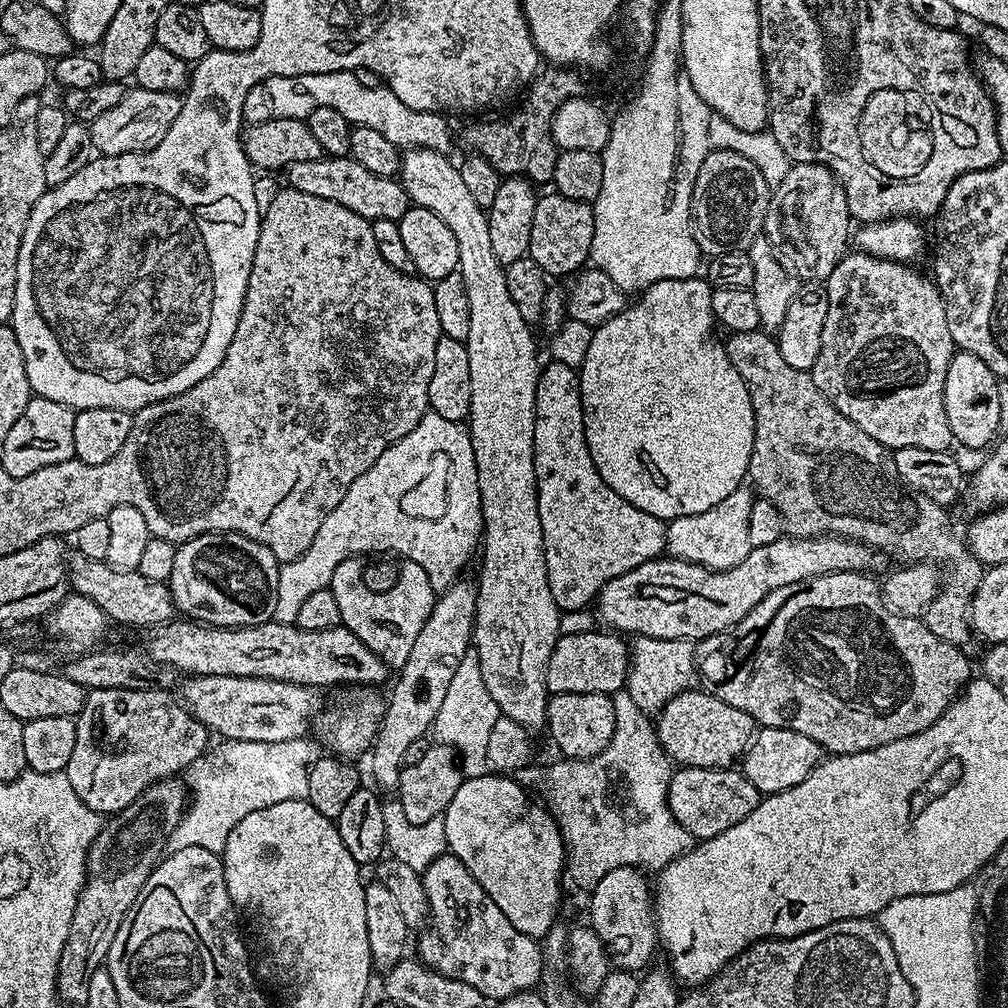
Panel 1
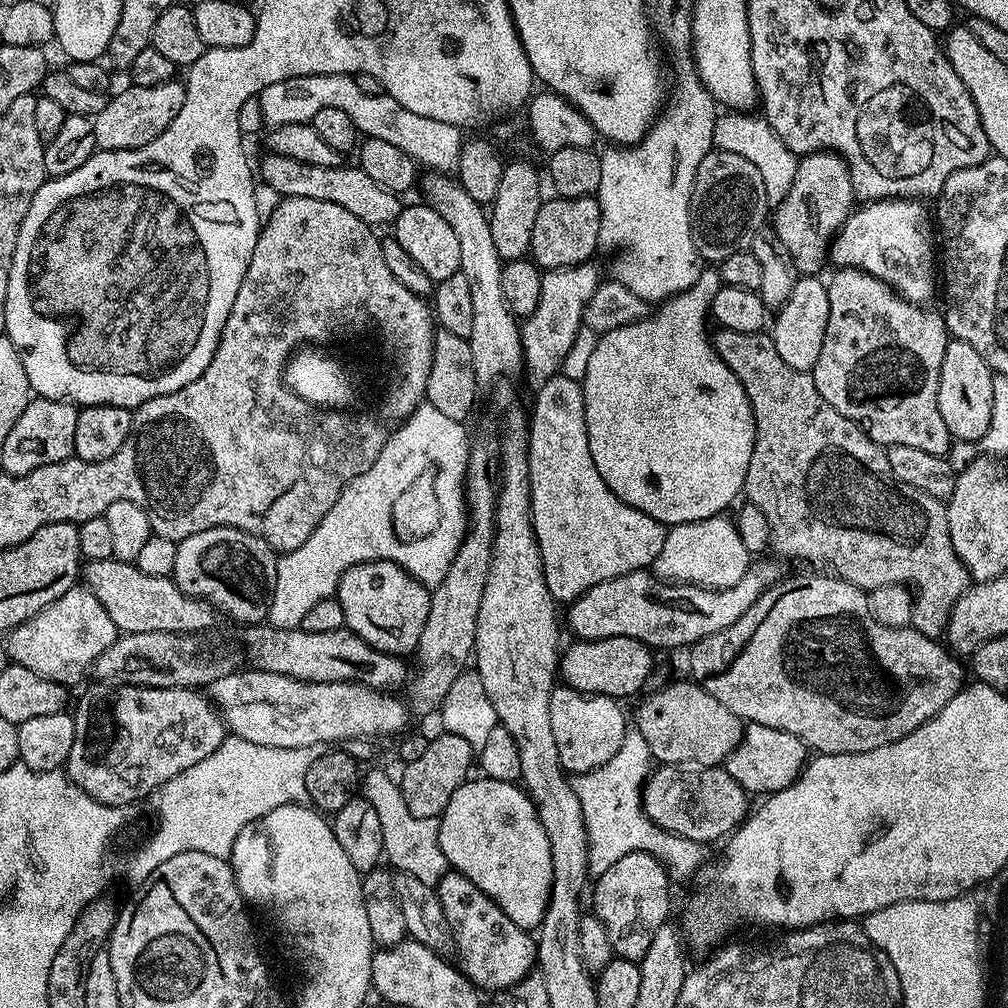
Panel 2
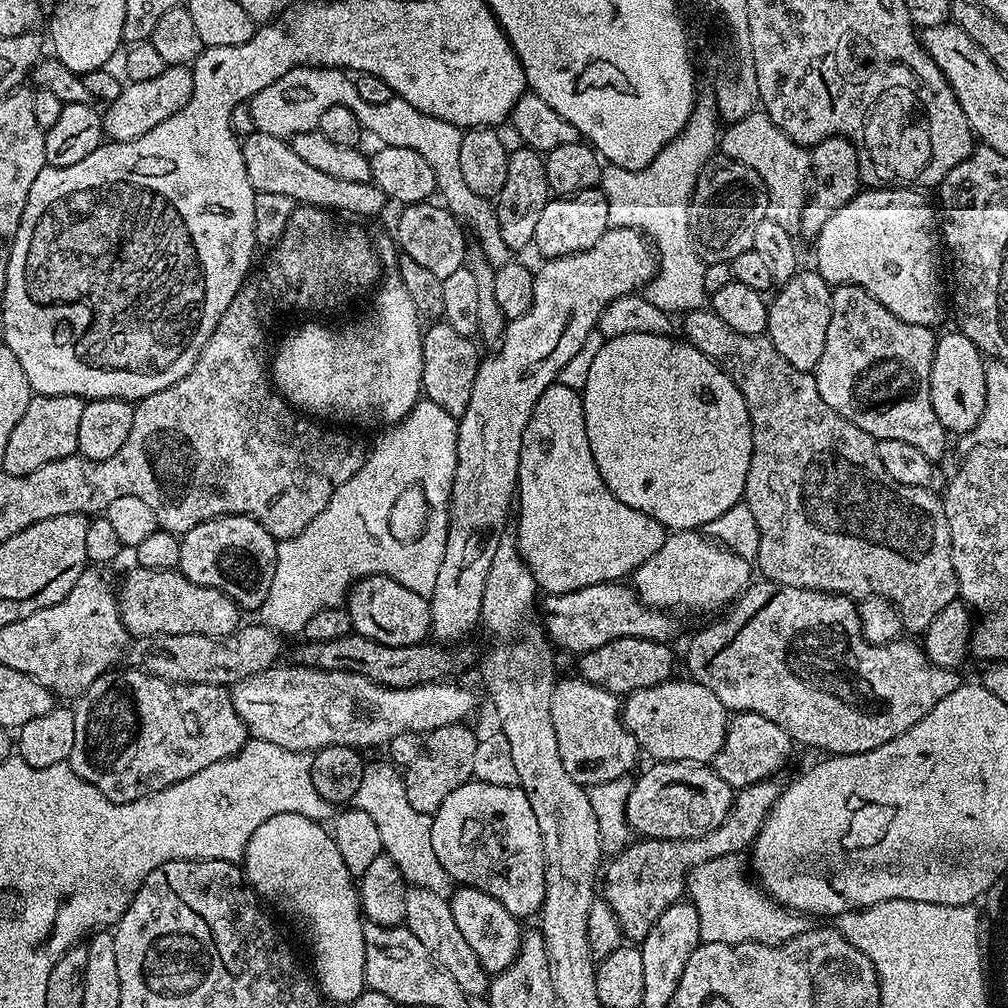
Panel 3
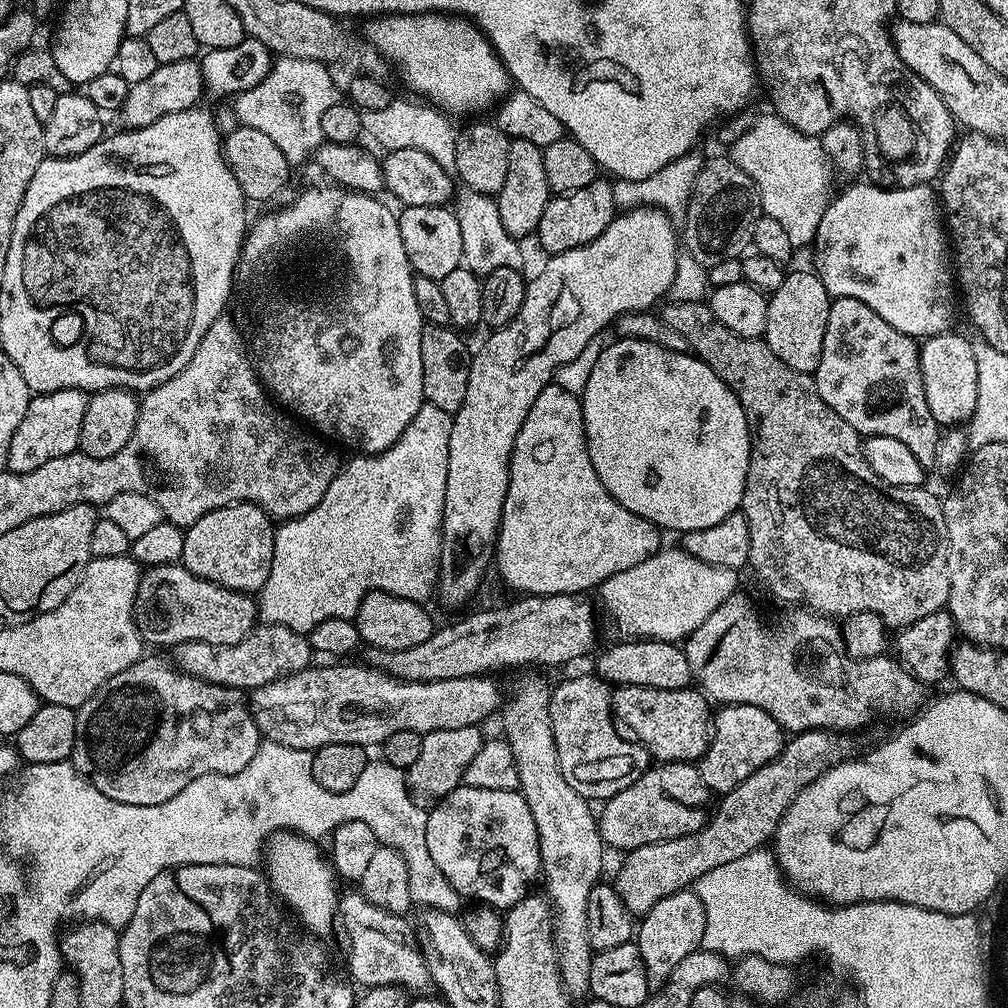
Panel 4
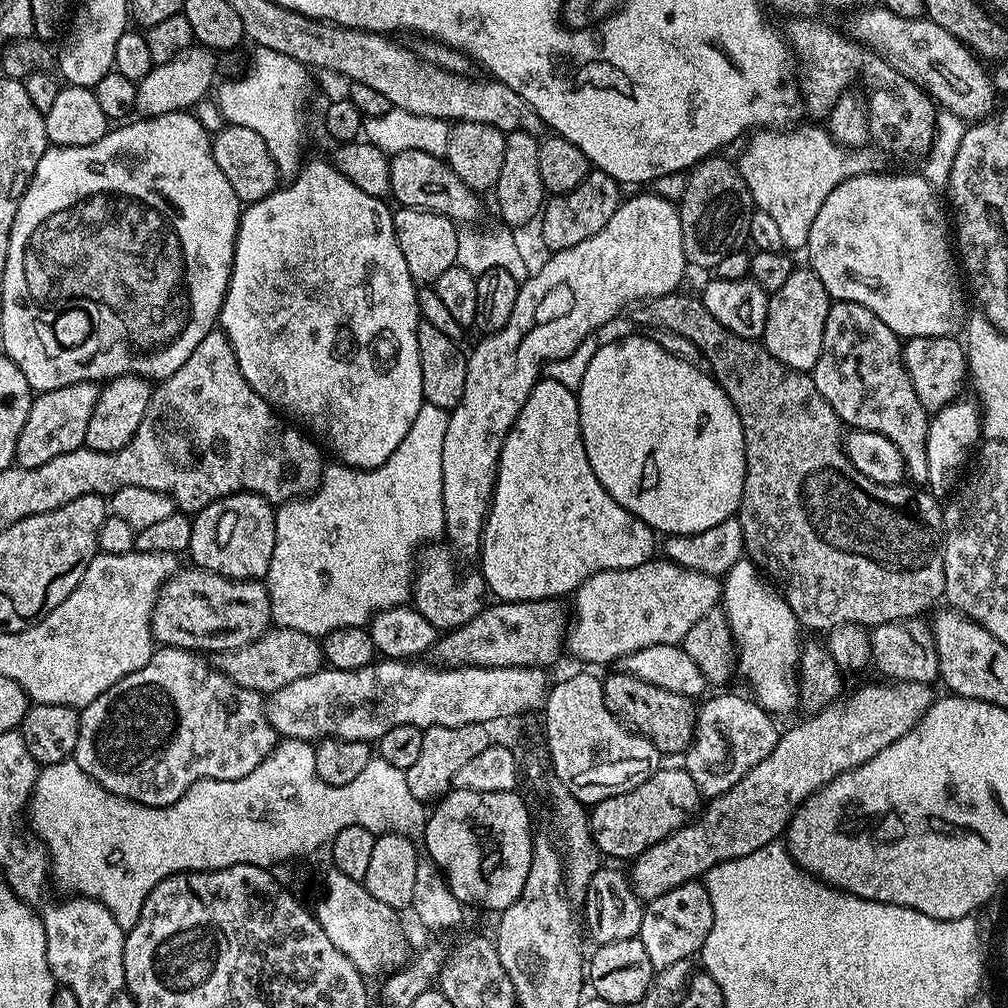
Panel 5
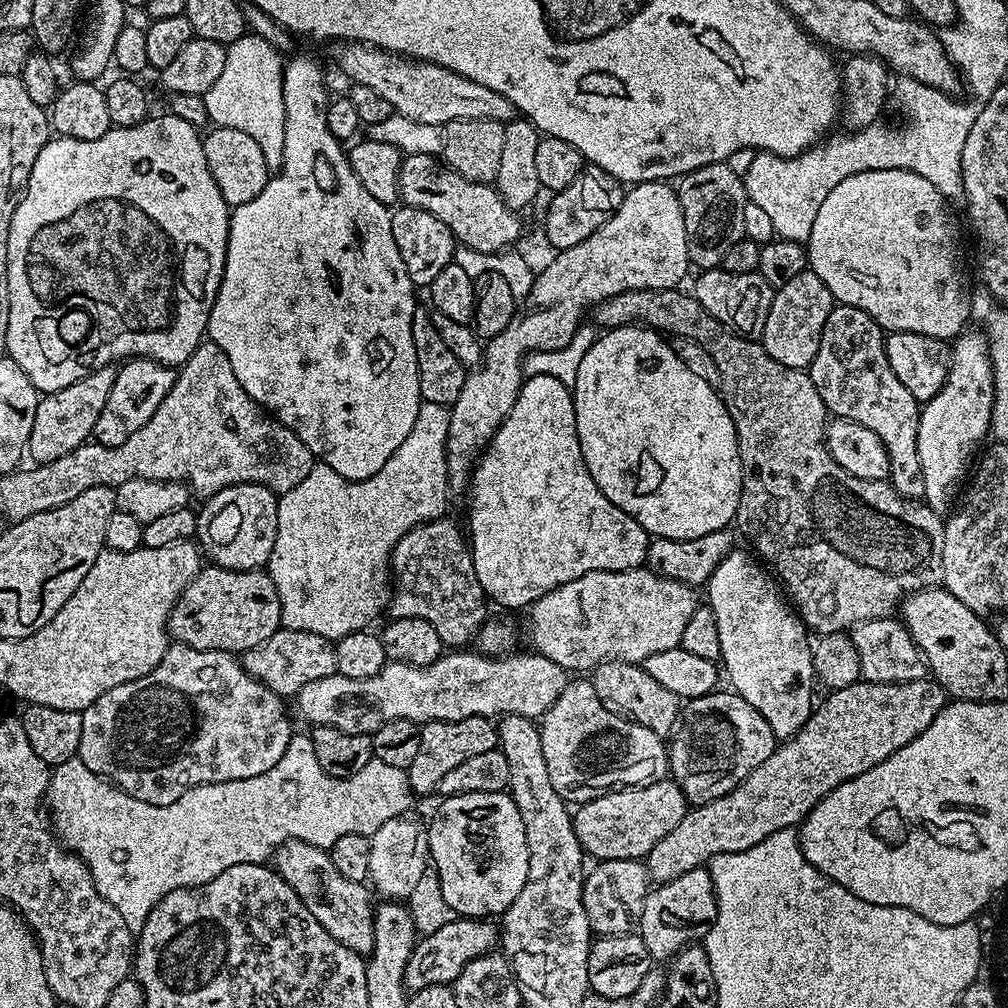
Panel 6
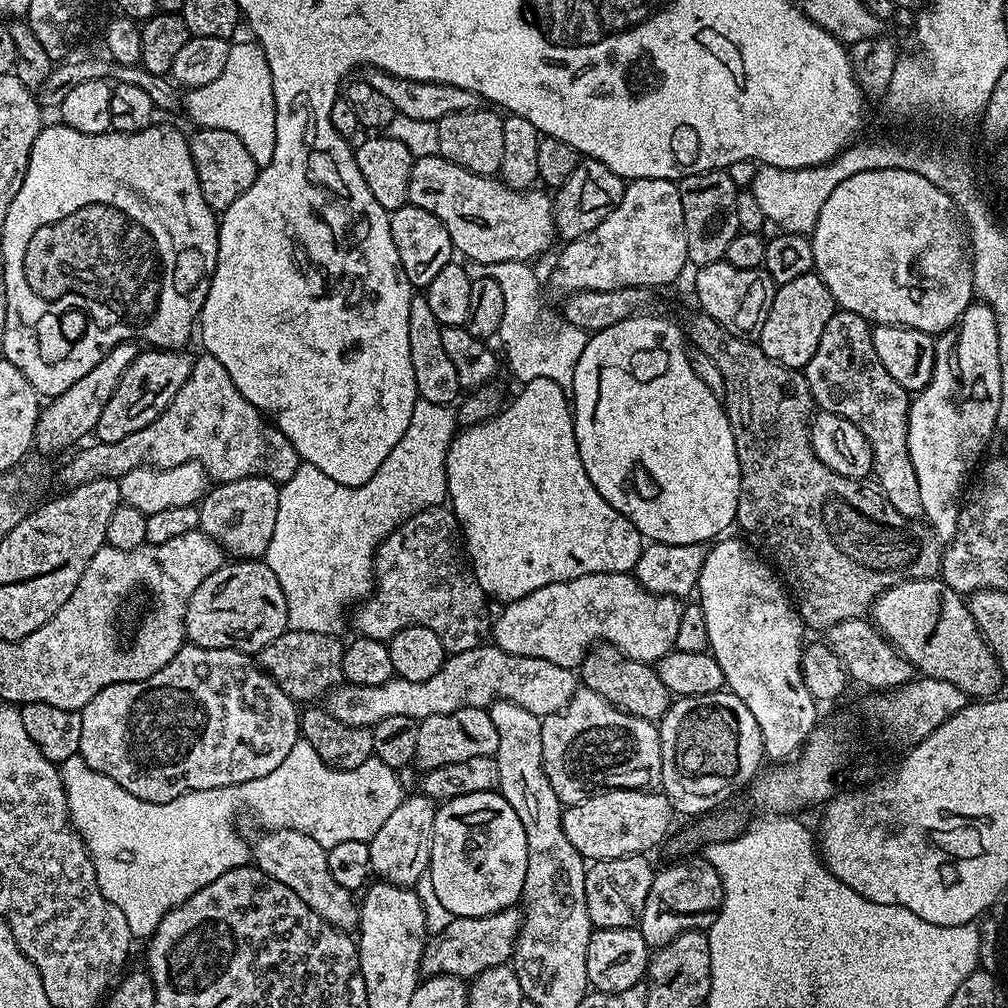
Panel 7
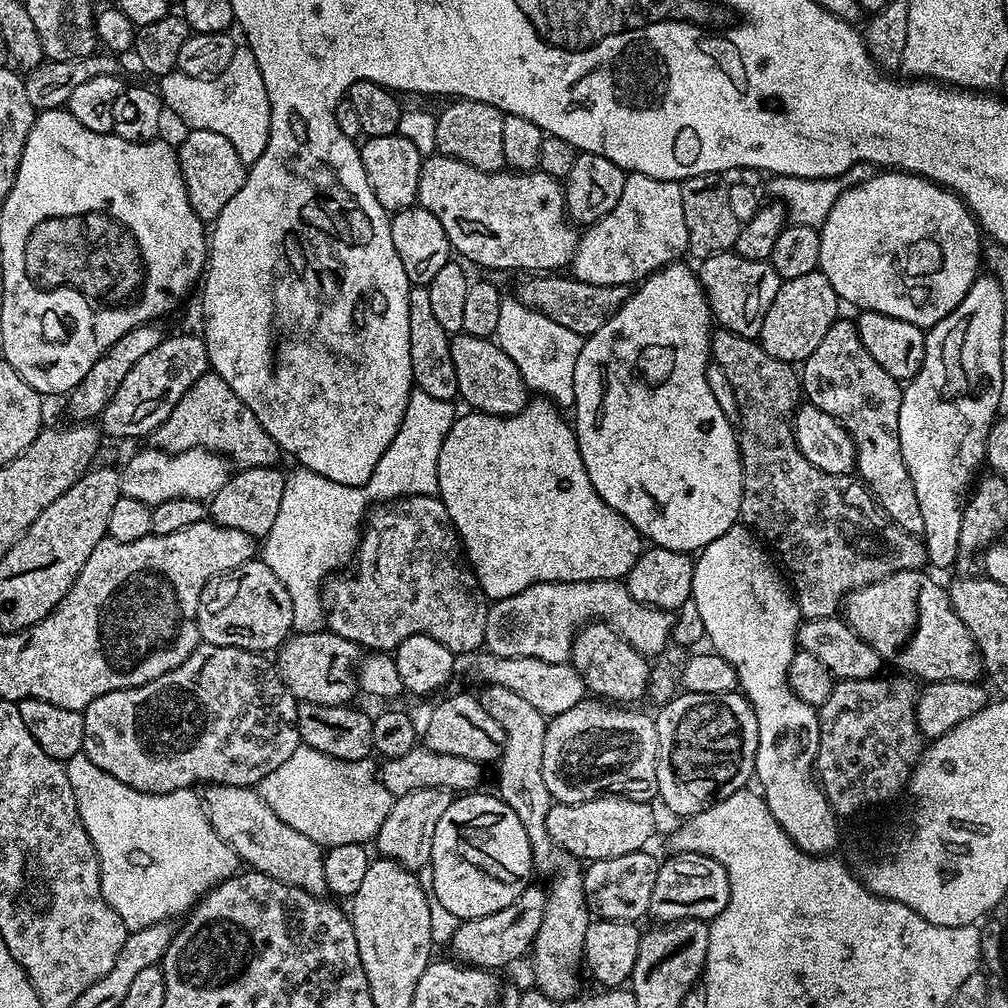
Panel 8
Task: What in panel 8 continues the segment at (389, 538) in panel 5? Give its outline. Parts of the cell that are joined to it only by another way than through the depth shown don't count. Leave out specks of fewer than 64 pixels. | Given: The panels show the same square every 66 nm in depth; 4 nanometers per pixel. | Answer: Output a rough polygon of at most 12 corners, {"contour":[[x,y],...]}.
{"contour":[[413,390],[362,486],[285,475],[262,559],[293,633],[325,627],[373,502],[439,493],[451,400]]}

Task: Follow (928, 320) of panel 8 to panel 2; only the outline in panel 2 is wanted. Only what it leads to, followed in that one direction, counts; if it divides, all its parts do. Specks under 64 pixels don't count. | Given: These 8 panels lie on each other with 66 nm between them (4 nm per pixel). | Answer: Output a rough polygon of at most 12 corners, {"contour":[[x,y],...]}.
{"contour":[[916,202],[857,207],[831,263],[921,306],[938,292],[934,228]]}

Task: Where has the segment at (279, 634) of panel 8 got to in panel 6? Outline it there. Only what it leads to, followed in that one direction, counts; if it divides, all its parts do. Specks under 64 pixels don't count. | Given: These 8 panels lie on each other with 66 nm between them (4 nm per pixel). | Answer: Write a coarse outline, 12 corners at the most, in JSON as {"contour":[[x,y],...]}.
{"contour":[[201,567],[168,615],[175,643],[243,654],[281,626],[264,570]]}

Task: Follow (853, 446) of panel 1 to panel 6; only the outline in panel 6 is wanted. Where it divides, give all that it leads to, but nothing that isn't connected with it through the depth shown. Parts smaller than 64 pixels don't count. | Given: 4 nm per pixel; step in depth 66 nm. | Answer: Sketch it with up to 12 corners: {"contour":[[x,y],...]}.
{"contour":[[679,287],[600,330],[710,354],[734,521],[816,634],[943,585],[944,520],[829,454],[811,375]]}

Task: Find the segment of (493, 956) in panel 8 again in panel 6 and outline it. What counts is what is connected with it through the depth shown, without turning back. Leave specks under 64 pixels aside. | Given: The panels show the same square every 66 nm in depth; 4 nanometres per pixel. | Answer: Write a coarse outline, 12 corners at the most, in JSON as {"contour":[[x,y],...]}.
{"contour":[[457,918],[417,939],[409,993],[451,985],[498,944],[484,918]]}

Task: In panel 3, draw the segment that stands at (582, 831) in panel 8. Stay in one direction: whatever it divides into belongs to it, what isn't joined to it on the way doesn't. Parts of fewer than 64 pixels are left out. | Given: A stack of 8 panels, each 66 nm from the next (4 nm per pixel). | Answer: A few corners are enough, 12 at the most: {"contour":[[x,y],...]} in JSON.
{"contour":[[661,760],[631,785],[637,837],[701,840],[734,790],[715,768]]}

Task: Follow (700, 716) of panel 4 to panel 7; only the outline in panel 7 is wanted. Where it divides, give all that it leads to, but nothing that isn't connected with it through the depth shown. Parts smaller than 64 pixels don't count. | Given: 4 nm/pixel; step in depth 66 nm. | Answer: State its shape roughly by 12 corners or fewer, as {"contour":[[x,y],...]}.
{"contour":[[603,642],[584,655],[583,687],[659,722],[674,699],[653,665]]}

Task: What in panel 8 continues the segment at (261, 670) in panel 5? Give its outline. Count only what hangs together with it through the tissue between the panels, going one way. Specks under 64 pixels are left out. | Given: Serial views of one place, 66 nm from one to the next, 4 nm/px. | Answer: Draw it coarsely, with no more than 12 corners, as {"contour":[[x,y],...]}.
{"contour":[[321,630],[274,656],[300,702],[347,705],[362,649]]}

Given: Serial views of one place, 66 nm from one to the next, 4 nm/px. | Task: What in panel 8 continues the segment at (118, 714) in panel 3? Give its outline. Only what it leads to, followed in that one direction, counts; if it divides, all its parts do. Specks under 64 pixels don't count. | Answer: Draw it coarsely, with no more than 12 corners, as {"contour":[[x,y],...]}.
{"contour":[[200,643],[84,708],[139,792],[259,785],[301,747],[267,655]]}

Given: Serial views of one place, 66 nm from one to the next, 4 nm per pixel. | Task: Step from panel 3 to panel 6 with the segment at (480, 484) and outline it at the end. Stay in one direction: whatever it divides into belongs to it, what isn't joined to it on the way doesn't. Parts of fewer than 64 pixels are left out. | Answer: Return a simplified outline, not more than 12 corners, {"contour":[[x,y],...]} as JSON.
{"contour":[[663,180],[631,185],[586,242],[557,251],[450,406],[448,487],[526,379],[611,296],[674,288],[686,218]]}

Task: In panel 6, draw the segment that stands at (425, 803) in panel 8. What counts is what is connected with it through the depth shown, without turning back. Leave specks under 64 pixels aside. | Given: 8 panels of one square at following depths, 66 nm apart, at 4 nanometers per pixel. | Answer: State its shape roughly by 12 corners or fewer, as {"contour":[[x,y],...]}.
{"contour":[[405,814],[370,837],[367,883],[392,902],[420,891],[428,829]]}

